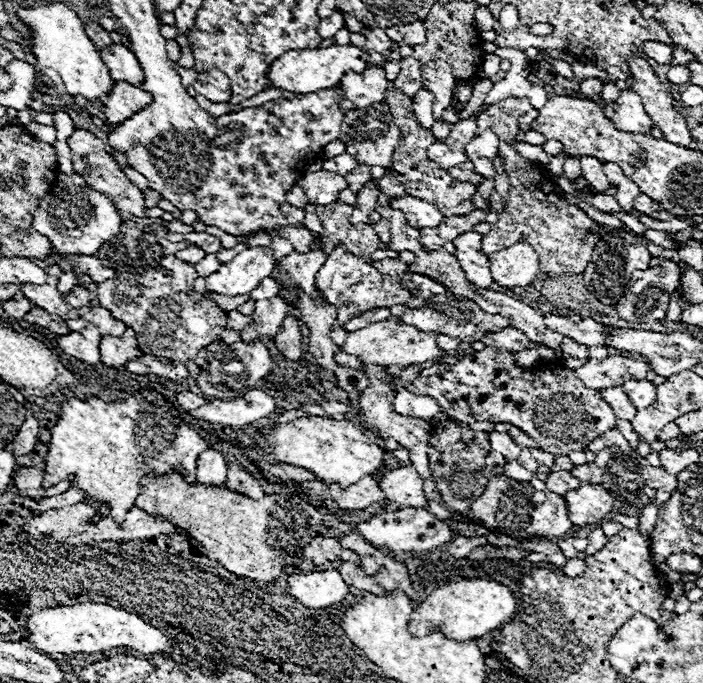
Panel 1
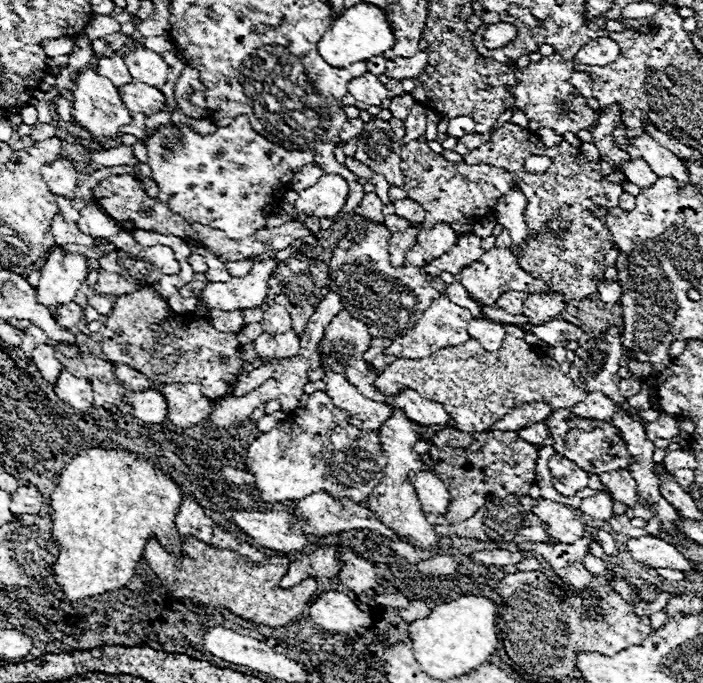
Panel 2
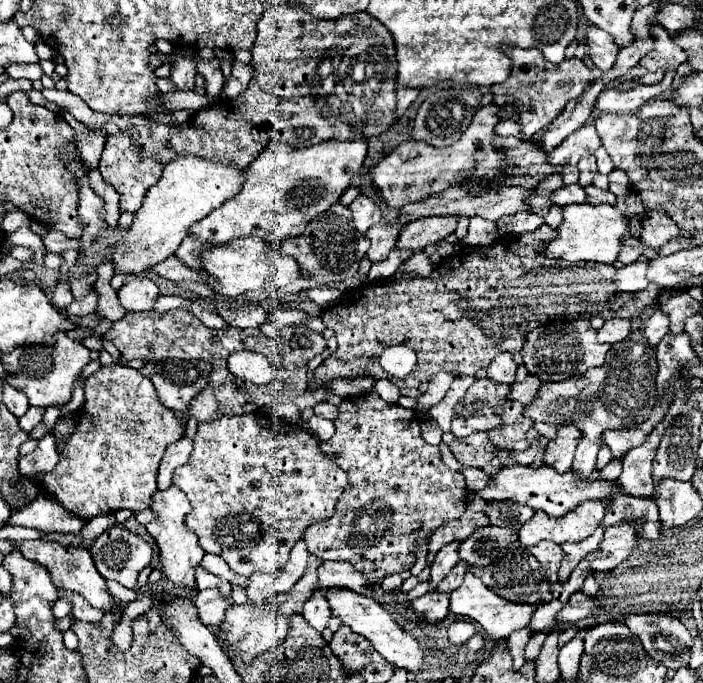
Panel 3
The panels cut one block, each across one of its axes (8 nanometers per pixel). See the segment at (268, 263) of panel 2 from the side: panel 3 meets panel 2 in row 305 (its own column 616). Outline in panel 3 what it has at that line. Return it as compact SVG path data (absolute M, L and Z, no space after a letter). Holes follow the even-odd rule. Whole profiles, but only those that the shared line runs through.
M568 204L564 206L564 220L558 226L558 236L548 244L546 256L550 258L564 258L568 262L606 262L614 264L618 260L620 248L624 246L624 238L632 238L630 218L624 216L612 204Z

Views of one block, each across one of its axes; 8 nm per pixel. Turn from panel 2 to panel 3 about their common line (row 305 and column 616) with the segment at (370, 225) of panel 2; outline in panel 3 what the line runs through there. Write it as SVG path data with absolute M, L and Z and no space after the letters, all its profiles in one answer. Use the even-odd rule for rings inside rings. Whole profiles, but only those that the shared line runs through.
M630 332L626 340L612 344L606 362L598 368L586 370L582 376L570 376L564 382L542 384L542 396L526 406L526 416L534 422L552 426L574 424L582 430L574 470L588 476L596 466L596 452L600 450L600 436L608 428L640 426L656 404L656 350L644 340L642 332Z

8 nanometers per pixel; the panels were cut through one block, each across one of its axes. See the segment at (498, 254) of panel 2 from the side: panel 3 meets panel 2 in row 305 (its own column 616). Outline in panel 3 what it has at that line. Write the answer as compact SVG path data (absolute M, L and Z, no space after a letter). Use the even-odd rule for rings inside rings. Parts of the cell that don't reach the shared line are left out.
M508 462L502 466L502 470L492 476L492 484L478 492L482 498L486 500L510 500L516 504L526 504L534 510L544 510L550 516L562 516L566 514L570 508L576 508L580 502L588 500L604 500L608 496L616 496L622 494L624 490L618 488L616 480L588 480L584 478L580 472L566 472L566 474L558 474L548 466L540 466L540 468L532 468L532 466L520 466L516 462Z

